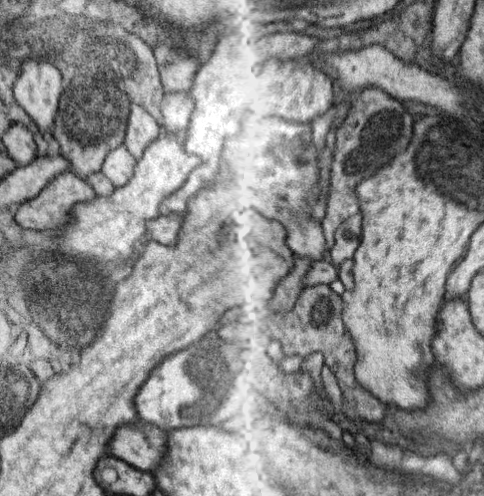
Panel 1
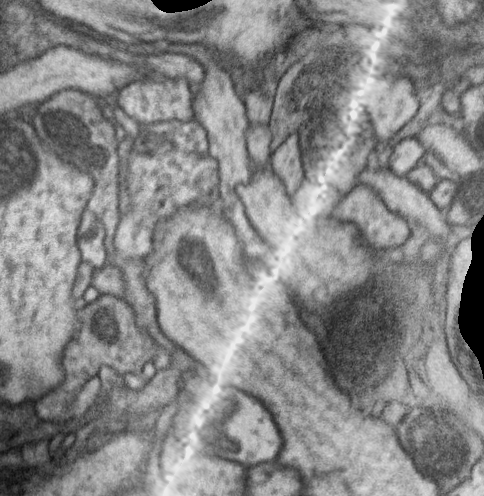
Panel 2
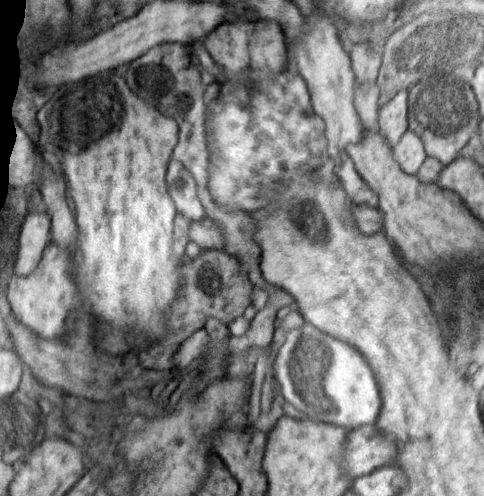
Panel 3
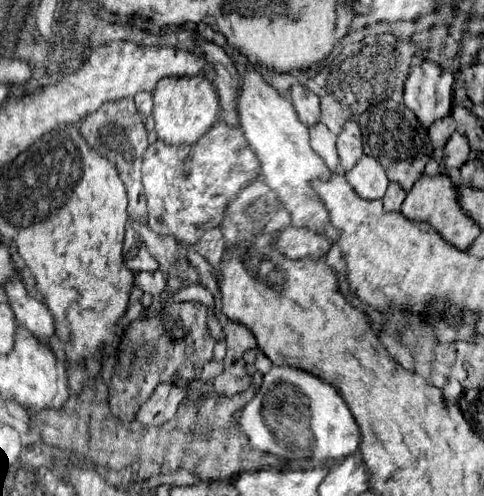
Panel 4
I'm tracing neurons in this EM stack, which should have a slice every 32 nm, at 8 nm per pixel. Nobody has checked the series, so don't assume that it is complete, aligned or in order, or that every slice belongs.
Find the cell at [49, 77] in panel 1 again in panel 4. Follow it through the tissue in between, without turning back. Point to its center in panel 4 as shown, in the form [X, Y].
[428, 91]

